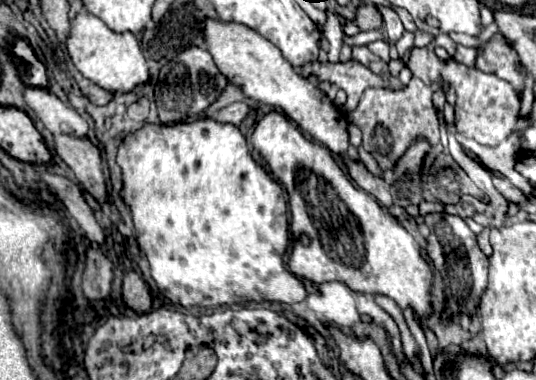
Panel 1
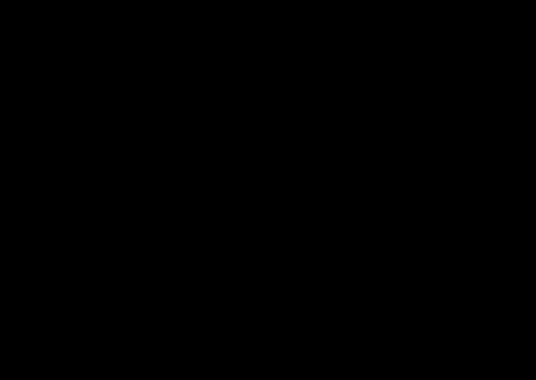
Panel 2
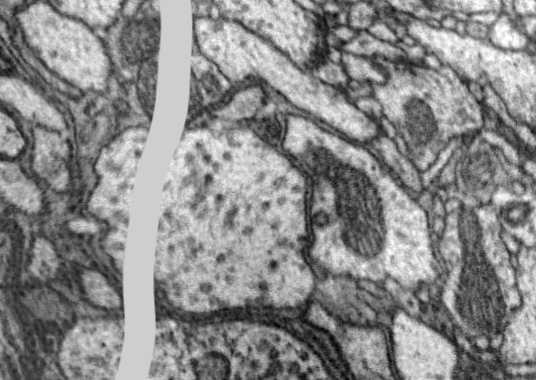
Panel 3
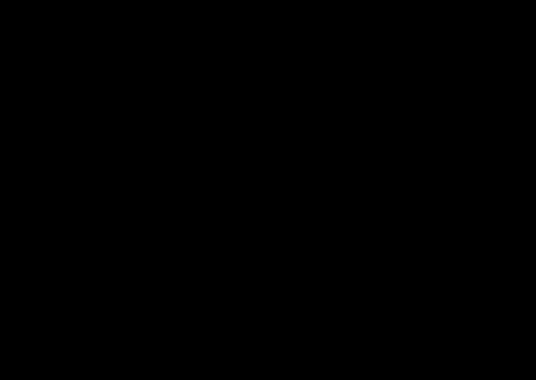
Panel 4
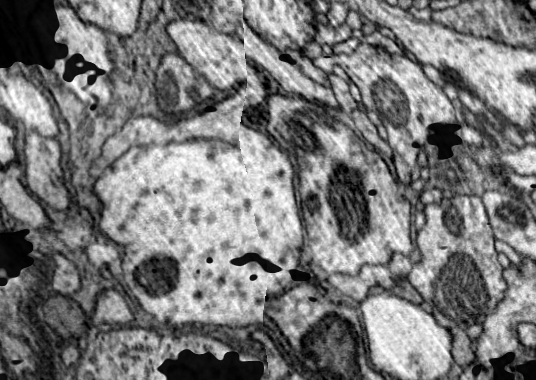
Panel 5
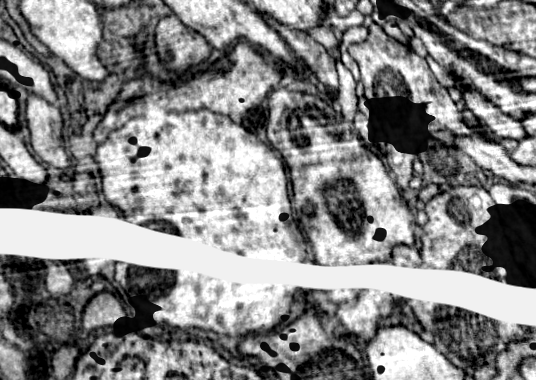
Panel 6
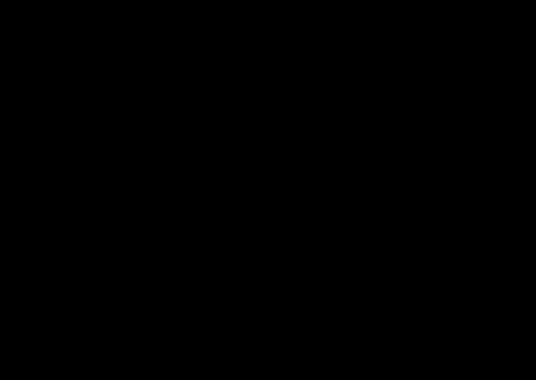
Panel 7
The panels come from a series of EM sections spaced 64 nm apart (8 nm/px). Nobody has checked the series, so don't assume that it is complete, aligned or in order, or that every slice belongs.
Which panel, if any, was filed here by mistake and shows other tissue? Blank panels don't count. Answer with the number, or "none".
none

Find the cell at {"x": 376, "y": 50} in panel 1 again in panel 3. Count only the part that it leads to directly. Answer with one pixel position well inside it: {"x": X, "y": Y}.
{"x": 378, "y": 30}

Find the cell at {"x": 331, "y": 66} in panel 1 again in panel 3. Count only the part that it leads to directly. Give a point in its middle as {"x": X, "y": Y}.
{"x": 362, "y": 70}

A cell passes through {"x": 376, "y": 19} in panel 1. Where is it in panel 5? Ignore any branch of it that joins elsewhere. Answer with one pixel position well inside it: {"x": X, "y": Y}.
{"x": 338, "y": 15}

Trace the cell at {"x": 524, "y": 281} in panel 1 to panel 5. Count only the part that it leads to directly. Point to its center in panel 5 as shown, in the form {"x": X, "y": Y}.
{"x": 533, "y": 299}

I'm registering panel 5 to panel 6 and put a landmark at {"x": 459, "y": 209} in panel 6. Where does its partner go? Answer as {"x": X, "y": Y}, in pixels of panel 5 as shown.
{"x": 456, "y": 218}

